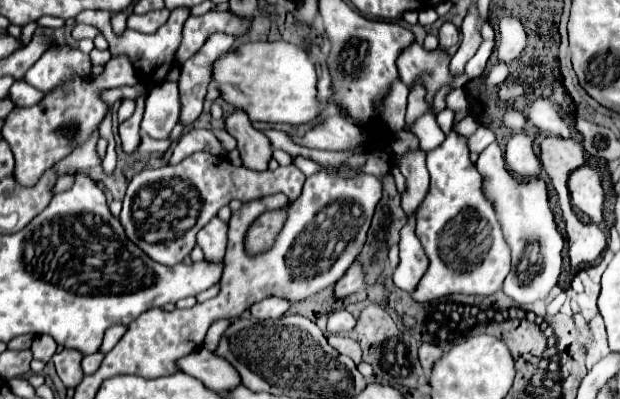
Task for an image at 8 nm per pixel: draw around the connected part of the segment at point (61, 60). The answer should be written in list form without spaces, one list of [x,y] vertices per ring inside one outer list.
[[[51,47],[39,61],[27,71],[25,81],[39,91],[49,91],[59,83],[67,81],[73,73],[83,77],[89,75],[91,61],[89,55],[73,47]]]

